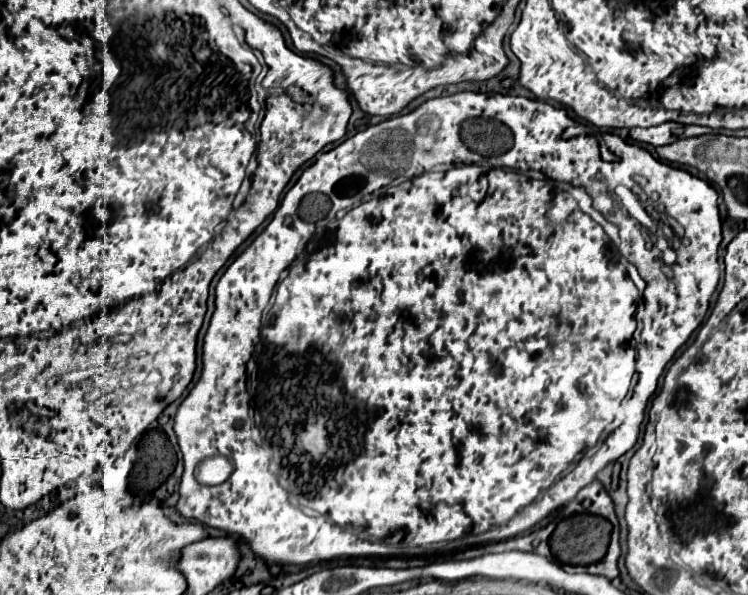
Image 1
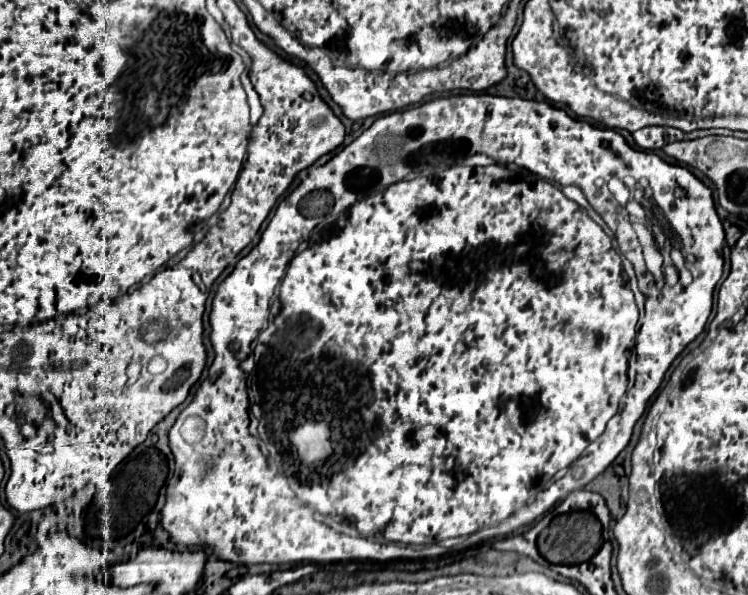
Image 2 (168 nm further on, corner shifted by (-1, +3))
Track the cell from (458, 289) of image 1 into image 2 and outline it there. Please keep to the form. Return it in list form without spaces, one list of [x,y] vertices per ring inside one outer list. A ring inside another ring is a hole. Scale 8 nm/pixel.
[[[457,94],[457,96],[451,96],[451,98],[433,98],[433,100],[429,100],[429,102],[425,102],[425,104],[421,104],[421,106],[417,106],[417,108],[409,108],[409,110],[403,110],[403,112],[393,112],[393,114],[385,114],[385,116],[381,116],[381,118],[377,118],[377,120],[375,120],[375,122],[373,122],[373,124],[371,124],[371,128],[367,128],[367,130],[365,130],[365,132],[363,132],[363,134],[361,134],[361,136],[359,136],[359,138],[357,138],[357,140],[353,140],[353,142],[351,142],[351,144],[349,144],[349,146],[345,146],[345,148],[343,148],[343,150],[341,150],[341,152],[339,152],[339,154],[335,154],[335,156],[333,156],[333,158],[331,158],[331,160],[329,160],[329,162],[325,162],[325,164],[323,164],[323,166],[317,166],[317,168],[311,168],[311,170],[309,170],[309,172],[307,172],[307,176],[305,176],[305,178],[303,178],[303,180],[301,180],[301,184],[299,184],[299,186],[297,186],[297,188],[295,188],[295,190],[293,190],[293,192],[291,192],[291,194],[289,194],[289,196],[287,196],[287,198],[285,198],[285,200],[283,200],[283,202],[281,202],[281,204],[279,204],[279,206],[277,206],[277,212],[275,212],[275,214],[273,214],[273,218],[271,218],[271,222],[269,222],[269,226],[267,226],[267,228],[265,228],[265,232],[263,232],[263,234],[261,234],[261,240],[259,240],[259,244],[257,244],[257,246],[255,246],[255,248],[253,248],[253,250],[251,250],[251,252],[249,252],[249,254],[247,254],[247,256],[243,256],[243,258],[241,258],[241,260],[239,260],[239,262],[237,262],[237,266],[235,266],[235,268],[233,268],[233,272],[231,272],[231,274],[229,274],[229,276],[227,276],[227,278],[225,278],[225,280],[223,280],[223,282],[221,282],[221,284],[219,284],[219,288],[217,288],[217,294],[215,294],[215,298],[213,298],[213,310],[211,310],[211,320],[209,320],[209,324],[211,324],[211,344],[213,344],[213,350],[215,350],[215,360],[213,360],[213,364],[211,364],[211,368],[209,368],[209,376],[207,376],[207,378],[205,378],[205,380],[203,380],[203,382],[201,382],[201,384],[199,384],[199,388],[197,388],[197,392],[195,392],[195,396],[193,396],[193,400],[191,400],[191,404],[189,404],[189,406],[187,406],[187,408],[183,408],[183,412],[181,412],[181,414],[179,414],[179,416],[177,416],[177,420],[175,420],[175,424],[173,424],[173,428],[171,428],[171,430],[169,430],[169,446],[171,446],[171,450],[173,450],[173,454],[175,454],[175,474],[173,474],[173,478],[171,478],[171,480],[169,480],[169,486],[167,486],[167,502],[165,502],[165,506],[163,506],[163,510],[161,510],[161,514],[163,514],[163,520],[161,520],[161,522],[163,522],[163,528],[165,528],[165,530],[167,530],[167,532],[169,532],[169,534],[171,534],[171,540],[173,540],[173,542],[175,542],[175,544],[181,544],[181,546],[211,546],[211,548],[213,548],[213,550],[215,550],[215,554],[217,554],[217,556],[219,556],[219,558],[221,558],[221,560],[229,560],[229,562],[241,562],[241,564],[261,564],[261,562],[267,562],[267,564],[285,564],[285,562],[301,562],[301,560],[307,560],[307,562],[339,562],[339,561],[351,561],[351,560],[376,560],[376,561],[379,561],[379,562],[390,562],[390,561],[395,561],[395,560],[399,560],[399,559],[400,559],[400,560],[406,560],[406,558],[408,558],[408,559],[410,559],[410,560],[422,560],[422,559],[424,559],[424,557],[425,557],[425,558],[427,558],[427,559],[430,559],[430,558],[437,558],[437,557],[442,557],[442,556],[448,556],[448,555],[451,555],[451,554],[456,554],[456,553],[459,553],[459,552],[462,552],[462,551],[465,551],[465,550],[467,550],[467,549],[469,549],[469,548],[472,548],[472,547],[475,547],[475,546],[478,546],[478,545],[479,545],[479,544],[481,544],[481,543],[483,543],[483,542],[485,542],[485,541],[488,541],[488,540],[491,540],[491,539],[494,539],[494,538],[497,538],[497,537],[503,537],[503,536],[505,536],[505,535],[509,535],[509,534],[511,534],[511,533],[512,533],[512,532],[515,532],[515,530],[519,530],[519,528],[523,528],[523,526],[527,526],[527,524],[531,524],[531,523],[533,523],[533,522],[535,522],[535,521],[536,521],[536,520],[537,520],[537,519],[539,519],[539,518],[540,518],[540,517],[541,517],[541,516],[542,516],[542,515],[543,515],[543,514],[545,514],[545,513],[546,513],[546,512],[548,512],[548,511],[550,511],[550,510],[551,510],[551,509],[552,509],[552,508],[553,508],[553,507],[555,507],[555,505],[556,505],[556,504],[557,504],[557,503],[559,503],[559,502],[561,502],[561,501],[562,501],[562,500],[564,500],[564,499],[565,499],[565,498],[566,498],[566,497],[567,497],[567,496],[568,496],[568,495],[569,495],[569,492],[571,492],[571,490],[577,490],[577,488],[583,488],[583,486],[587,486],[587,484],[589,484],[589,482],[591,482],[591,480],[593,480],[593,478],[595,478],[595,476],[599,476],[599,474],[601,474],[601,472],[603,472],[603,470],[605,470],[605,468],[607,468],[607,466],[609,466],[609,464],[611,464],[611,462],[613,462],[613,460],[615,460],[615,458],[617,458],[617,456],[619,456],[619,452],[621,452],[621,450],[623,450],[623,448],[625,448],[625,446],[627,446],[627,444],[629,444],[629,440],[631,440],[631,432],[633,432],[633,426],[635,426],[635,422],[637,422],[637,420],[639,420],[639,418],[641,418],[641,416],[643,416],[643,412],[645,412],[645,408],[647,408],[647,404],[649,404],[649,398],[651,398],[651,396],[653,396],[653,394],[655,394],[655,390],[657,390],[657,388],[659,388],[659,386],[661,386],[661,382],[663,382],[663,378],[665,378],[665,372],[667,372],[667,368],[669,368],[669,366],[671,366],[671,362],[673,362],[673,360],[675,360],[675,358],[677,358],[677,356],[679,356],[679,354],[681,354],[681,352],[683,352],[683,348],[685,348],[685,346],[687,346],[687,344],[689,344],[689,342],[691,342],[691,340],[695,340],[695,338],[697,338],[697,336],[699,336],[699,334],[701,334],[701,332],[703,332],[703,328],[705,328],[705,324],[707,324],[707,318],[709,318],[709,314],[711,314],[711,306],[713,306],[713,290],[715,290],[715,286],[717,286],[717,282],[719,282],[719,278],[721,278],[721,274],[723,274],[723,264],[724,264],[724,260],[723,260],[723,247],[724,247],[724,246],[725,246],[725,232],[724,232],[724,229],[723,229],[723,224],[721,224],[721,220],[719,220],[719,216],[717,216],[717,212],[715,212],[715,204],[713,204],[713,198],[711,198],[711,190],[709,190],[709,188],[707,188],[707,186],[705,186],[705,184],[703,184],[703,182],[701,182],[701,180],[699,180],[699,178],[697,178],[697,176],[695,176],[695,174],[691,174],[691,172],[689,172],[689,170],[687,170],[687,168],[683,168],[683,166],[679,166],[679,164],[669,164],[669,162],[665,162],[665,160],[661,160],[661,158],[659,158],[659,156],[657,156],[657,154],[653,154],[653,152],[643,152],[643,150],[633,150],[633,148],[631,148],[631,146],[629,146],[629,144],[627,144],[627,142],[625,142],[625,138],[623,138],[623,136],[621,136],[621,134],[619,134],[619,132],[615,132],[615,130],[609,130],[609,128],[605,128],[605,130],[601,130],[601,128],[595,128],[595,126],[591,126],[591,124],[589,124],[589,122],[583,122],[583,120],[575,120],[575,118],[571,118],[571,116],[569,116],[569,114],[565,114],[565,110],[559,110],[559,108],[553,108],[553,106],[551,106],[551,104],[547,104],[547,102],[535,102],[535,100],[525,100],[525,98],[505,98],[505,96],[491,96],[491,94]],[[479,152],[483,152],[483,154],[487,154],[487,156],[489,156],[489,158],[493,158],[493,160],[495,160],[495,162],[499,162],[499,164],[493,164],[493,166],[475,166],[475,168],[469,168],[469,166],[465,166],[465,164],[457,164],[457,162],[459,162],[459,160],[463,160],[463,158],[465,158],[465,156],[473,156],[473,154],[479,154]],[[509,162],[511,162],[511,164],[516,164],[516,165],[517,165],[517,166],[523,166],[523,168],[527,168],[527,170],[531,170],[531,172],[535,172],[535,174],[539,174],[539,176],[543,176],[543,178],[547,178],[547,180],[543,180],[543,178],[539,178],[539,176],[535,176],[535,178],[525,178],[525,176],[521,176],[521,174],[513,174],[513,172],[511,172],[511,170],[509,170],[509,168],[507,168],[507,164],[509,164]],[[449,166],[453,166],[453,168],[449,168]],[[427,168],[437,168],[437,170],[441,170],[441,172],[437,172],[437,174],[431,174],[431,176],[427,176]],[[443,168],[445,168],[445,170],[443,170]],[[409,174],[423,174],[423,176],[417,176],[417,178],[407,178],[407,180],[403,180],[403,178],[405,178],[405,176],[409,176]],[[628,176],[630,176],[630,177],[633,177],[633,178],[635,178],[635,176],[645,176],[645,178],[647,178],[647,180],[649,180],[649,186],[651,186],[651,188],[653,188],[653,198],[655,198],[655,200],[657,200],[657,206],[659,206],[659,208],[661,208],[661,210],[665,210],[665,216],[667,216],[667,220],[668,220],[668,222],[669,222],[669,224],[670,224],[670,227],[671,227],[671,228],[673,228],[673,231],[675,231],[675,232],[677,232],[677,234],[679,234],[679,236],[681,236],[681,240],[683,240],[683,246],[685,246],[685,250],[687,250],[687,252],[689,252],[689,254],[693,254],[693,256],[695,256],[695,260],[693,260],[693,262],[691,262],[691,264],[687,264],[687,268],[689,268],[689,272],[691,272],[691,274],[693,274],[693,282],[691,282],[691,284],[689,284],[689,286],[685,286],[685,288],[683,288],[683,286],[673,286],[673,287],[671,287],[671,288],[669,288],[669,287],[667,287],[667,288],[666,288],[666,289],[665,289],[665,290],[664,290],[664,292],[663,292],[663,295],[666,295],[666,296],[667,296],[667,297],[666,297],[666,298],[663,298],[663,302],[659,302],[659,300],[657,300],[657,288],[655,288],[655,282],[653,282],[653,274],[651,274],[651,272],[649,272],[649,270],[647,270],[647,268],[645,268],[645,261],[644,261],[644,258],[643,258],[643,253],[642,253],[642,248],[641,248],[641,246],[639,246],[639,240],[637,240],[637,234],[635,234],[635,230],[633,230],[633,226],[631,226],[631,222],[629,222],[629,220],[627,220],[627,218],[625,218],[625,216],[623,216],[623,212],[619,212],[619,208],[617,208],[617,206],[615,206],[615,202],[613,202],[613,196],[611,196],[611,192],[609,192],[609,190],[607,190],[607,182],[609,182],[609,180],[611,180],[611,178],[617,178],[617,179],[619,179],[619,180],[622,180],[622,181],[623,181],[623,180],[624,180],[624,178],[626,178],[626,177],[628,177]],[[551,182],[555,182],[555,184],[551,184]],[[557,184],[559,184],[559,186],[567,186],[567,184],[575,184],[575,186],[579,186],[579,188],[581,188],[581,190],[583,190],[583,194],[585,194],[585,196],[587,196],[587,200],[589,200],[589,204],[591,204],[591,206],[595,206],[595,210],[597,210],[597,212],[599,212],[599,214],[601,214],[601,216],[603,216],[603,220],[605,220],[605,224],[607,224],[607,226],[609,226],[609,228],[611,228],[611,230],[613,230],[613,234],[615,234],[615,238],[617,238],[617,244],[619,244],[619,248],[621,248],[621,252],[623,252],[623,254],[625,254],[625,258],[627,258],[627,260],[631,260],[631,264],[633,264],[633,266],[635,266],[635,272],[637,272],[637,280],[639,280],[639,288],[641,288],[641,292],[643,292],[643,294],[645,294],[645,296],[647,296],[647,300],[645,300],[645,318],[643,318],[643,324],[641,324],[641,328],[639,328],[639,332],[637,332],[637,348],[635,348],[635,362],[634,362],[634,363],[633,363],[633,364],[635,364],[635,365],[633,365],[633,367],[632,367],[632,369],[633,369],[633,370],[634,370],[634,373],[635,373],[635,369],[636,369],[636,376],[635,376],[635,383],[634,383],[634,384],[633,384],[633,388],[631,388],[631,390],[627,390],[627,384],[628,384],[628,378],[627,378],[627,364],[629,364],[629,356],[631,356],[631,348],[633,348],[633,340],[635,340],[635,330],[637,330],[637,320],[639,320],[639,310],[637,310],[637,304],[635,304],[635,298],[633,298],[633,292],[631,292],[631,288],[629,288],[629,282],[627,282],[627,276],[625,276],[625,274],[623,274],[623,266],[621,266],[621,256],[619,256],[619,254],[617,254],[617,252],[615,252],[615,250],[613,250],[613,242],[611,242],[611,238],[609,238],[609,236],[607,236],[607,234],[605,234],[605,232],[603,232],[603,228],[601,228],[601,226],[599,226],[599,224],[595,224],[595,222],[593,222],[593,220],[591,220],[591,218],[589,218],[589,216],[587,216],[587,210],[585,210],[585,208],[581,208],[581,206],[579,206],[579,204],[575,204],[575,202],[573,202],[573,200],[569,200],[569,198],[565,198],[565,194],[563,194],[563,192],[561,192],[561,188],[559,188],[559,186],[557,186]],[[383,188],[385,188],[385,192],[383,192],[383,194],[381,194],[381,196],[379,196],[379,194],[375,194],[375,192],[381,192],[381,190],[383,190]],[[373,194],[375,194],[375,196],[373,196]],[[331,196],[333,196],[333,200],[331,200]],[[367,196],[369,196],[369,198],[367,198]],[[363,198],[365,198],[365,200],[363,200]],[[313,202],[327,202],[327,214],[329,214],[329,212],[335,212],[335,214],[339,214],[339,212],[341,212],[341,214],[339,214],[339,216],[337,216],[337,220],[333,220],[333,222],[331,222],[331,224],[319,224],[319,228],[313,228],[313,226],[315,226],[315,224],[313,224],[313,220],[309,220],[309,218],[305,218],[305,216],[303,216],[303,214],[319,214],[319,212],[317,212],[317,206],[313,206]],[[349,206],[351,206],[351,208],[349,208]],[[345,208],[347,208],[347,212],[343,212],[343,210],[345,210]],[[463,222],[465,222],[465,224],[463,224]],[[553,228],[557,228],[557,230],[553,230]],[[309,232],[311,232],[311,236],[309,236]],[[307,236],[309,236],[309,238],[307,238]],[[305,238],[307,238],[307,240],[305,240]],[[303,240],[305,240],[305,242],[307,242],[307,248],[305,248],[305,250],[301,250],[301,252],[299,252],[299,254],[297,254],[297,258],[293,258],[293,256],[295,256],[295,250],[297,250],[297,246],[299,246],[299,244],[301,244],[301,242],[303,242]],[[541,256],[543,256],[543,258],[541,258]],[[291,258],[293,258],[293,260],[291,260]],[[287,264],[289,264],[289,268],[287,268],[287,272],[285,272],[285,266],[287,266]],[[369,266],[371,266],[371,268],[369,268]],[[283,272],[285,272],[285,276],[283,276]],[[559,272],[561,272],[561,283],[560,283],[560,284],[559,284]],[[281,278],[283,278],[283,280],[281,280]],[[355,278],[357,278],[357,280],[355,280]],[[279,282],[281,282],[281,286],[279,286],[279,302],[281,302],[281,308],[279,308],[279,314],[277,314],[277,316],[275,316],[275,318],[273,318],[273,326],[275,326],[275,328],[271,328],[271,334],[263,334],[263,336],[265,336],[265,338],[263,338],[263,340],[261,340],[261,342],[259,342],[259,346],[257,346],[257,350],[255,350],[255,368],[253,368],[253,370],[251,370],[251,372],[249,372],[249,374],[247,374],[247,382],[245,382],[245,372],[243,372],[243,370],[241,370],[241,366],[239,366],[239,364],[241,364],[241,362],[243,362],[243,360],[245,360],[245,358],[247,358],[247,356],[249,356],[249,355],[250,355],[250,354],[251,354],[251,353],[252,353],[252,349],[251,349],[251,342],[253,342],[253,340],[255,340],[255,338],[257,338],[257,334],[259,334],[259,330],[261,330],[261,328],[265,328],[265,326],[267,326],[267,322],[269,322],[269,302],[271,302],[271,299],[272,299],[272,298],[273,298],[273,296],[274,296],[274,294],[275,294],[275,292],[276,292],[276,290],[277,290],[277,289],[276,289],[276,288],[277,288],[277,284],[279,284]],[[673,308],[677,308],[677,312],[679,312],[679,314],[675,314],[675,312],[673,312]],[[679,308],[683,308],[683,310],[679,310]],[[681,312],[683,312],[683,314],[681,314]],[[573,318],[575,318],[575,320],[573,320]],[[635,367],[637,367],[637,368],[635,368]],[[213,376],[219,376],[219,380],[213,380]],[[217,388],[219,388],[219,390],[217,390]],[[625,390],[626,390],[626,391],[625,391]],[[247,392],[249,392],[249,396],[247,396]],[[623,394],[624,394],[624,395],[623,395]],[[537,406],[541,406],[541,408],[537,408]],[[619,407],[621,407],[621,408],[619,408]],[[618,409],[619,409],[619,412],[618,412]],[[247,410],[251,410],[251,414],[253,414],[253,416],[261,416],[261,418],[259,418],[259,430],[257,430],[257,436],[253,436],[253,434],[251,434],[251,430],[249,430],[249,416],[247,416],[247,414],[249,414],[249,412],[247,412]],[[283,416],[285,416],[285,418],[297,418],[297,426],[299,426],[299,428],[301,428],[301,430],[299,430],[299,432],[301,432],[301,436],[299,436],[299,434],[297,434],[297,432],[295,432],[295,430],[293,430],[293,422],[285,422],[285,420],[283,420]],[[607,422],[609,422],[609,424],[607,424]],[[191,428],[193,428],[193,430],[192,430],[192,429],[191,429]],[[192,431],[193,431],[193,432],[197,432],[197,434],[194,434],[194,433],[193,433],[193,432],[192,432]],[[599,434],[601,434],[601,436],[599,436]],[[194,435],[197,435],[197,436],[199,436],[199,442],[196,442],[196,440],[195,440],[195,442],[194,442],[194,437],[193,437],[193,436],[194,436]],[[598,438],[599,438],[599,440],[597,440],[597,439],[598,439]],[[257,440],[259,440],[259,442],[261,442],[261,440],[263,440],[263,442],[265,442],[265,446],[267,446],[267,450],[269,450],[269,456],[267,456],[267,458],[269,458],[269,460],[273,460],[273,466],[275,466],[275,468],[279,468],[279,470],[283,470],[283,472],[287,472],[287,476],[286,476],[286,475],[284,475],[284,474],[283,474],[283,473],[280,473],[280,471],[278,471],[278,472],[277,472],[277,473],[276,473],[276,474],[275,474],[275,473],[274,473],[274,468],[269,468],[269,462],[267,462],[267,458],[265,458],[265,456],[263,456],[263,452],[261,452],[261,448],[259,448],[259,444],[257,444]],[[595,440],[597,440],[597,442],[595,442]],[[190,441],[191,441],[191,442],[190,442]],[[597,458],[599,458],[599,460],[597,460]],[[559,472],[563,472],[563,474],[559,474]],[[557,474],[559,474],[559,476],[561,476],[561,478],[557,478]],[[290,484],[295,484],[295,486],[297,486],[297,494],[299,494],[299,498],[301,498],[301,500],[303,500],[303,502],[301,502],[301,500],[299,500],[299,498],[297,498],[297,494],[295,494],[295,492],[293,492],[293,489],[292,489],[292,488],[291,488],[291,486],[290,486]],[[305,486],[307,486],[307,490],[305,490]],[[313,486],[319,486],[319,490],[313,490]],[[403,510],[405,510],[405,512],[403,512]],[[319,517],[323,517],[323,520],[321,520],[321,518],[319,518]],[[381,540],[391,540],[391,542],[381,542]],[[421,558],[422,558],[422,559],[421,559]]]

